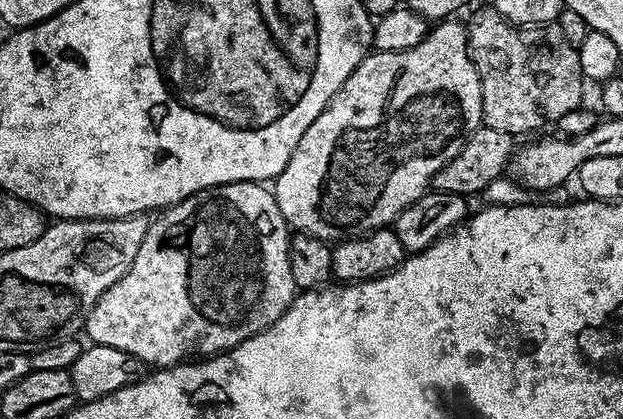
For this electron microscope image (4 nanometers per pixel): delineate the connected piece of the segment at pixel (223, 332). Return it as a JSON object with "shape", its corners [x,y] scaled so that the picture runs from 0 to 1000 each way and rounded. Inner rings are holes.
{"shape":[[[384,432],[345,442],[335,451],[318,456],[284,489],[271,489],[255,511],[252,527],[246,525],[234,551],[234,570],[228,570],[228,589],[222,589],[222,609],[215,609],[215,628],[209,628],[209,647],[175,685],[151,723],[141,764],[136,766],[133,792],[141,795],[141,814],[149,823],[189,828],[189,838],[202,838],[210,852],[238,876],[268,876],[287,871],[307,842],[327,842],[321,847],[345,847],[374,833],[382,819],[414,800],[427,780],[433,780],[465,733],[478,697],[472,675],[472,656],[465,647],[465,539],[461,523],[446,504],[443,463],[429,439],[416,432]]]}

